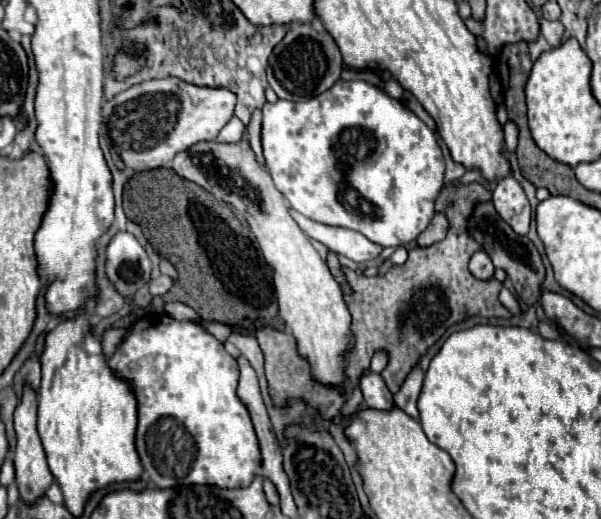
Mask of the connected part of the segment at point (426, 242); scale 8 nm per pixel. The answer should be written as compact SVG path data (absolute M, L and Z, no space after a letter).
M435 214L433 220L431 220L431 224L427 226L427 230L421 232L421 236L417 236L417 244L419 246L431 246L431 244L443 240L445 234L447 234L447 230L449 230L447 216L445 214Z

